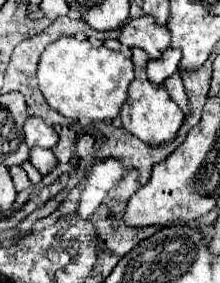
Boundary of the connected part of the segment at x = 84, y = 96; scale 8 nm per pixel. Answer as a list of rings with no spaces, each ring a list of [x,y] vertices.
[[[62,37],[50,43],[38,63],[38,85],[46,103],[68,119],[114,119],[128,97],[128,85],[134,79],[134,65],[120,51],[94,45],[88,39]]]

